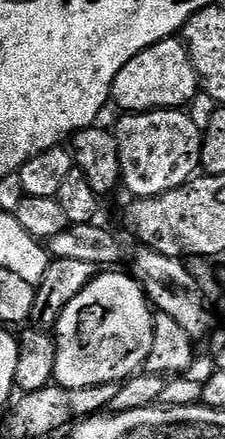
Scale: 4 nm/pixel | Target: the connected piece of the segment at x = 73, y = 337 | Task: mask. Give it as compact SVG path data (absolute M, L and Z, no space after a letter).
M104 271L93 277L71 297L54 322L54 377L66 389L123 382L148 360L146 335L154 328L153 310L135 278L116 272L120 271Z

